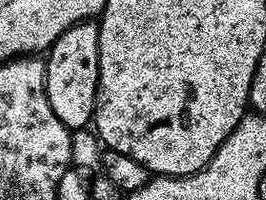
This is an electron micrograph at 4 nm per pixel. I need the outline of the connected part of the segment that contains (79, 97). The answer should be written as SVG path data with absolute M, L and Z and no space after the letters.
M96 21L80 22L55 40L45 58L45 91L51 112L69 129L84 130L93 121L93 105L99 80L99 26Z

